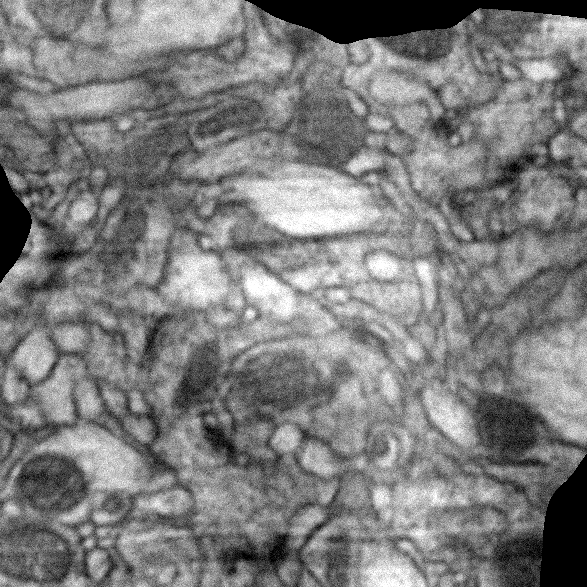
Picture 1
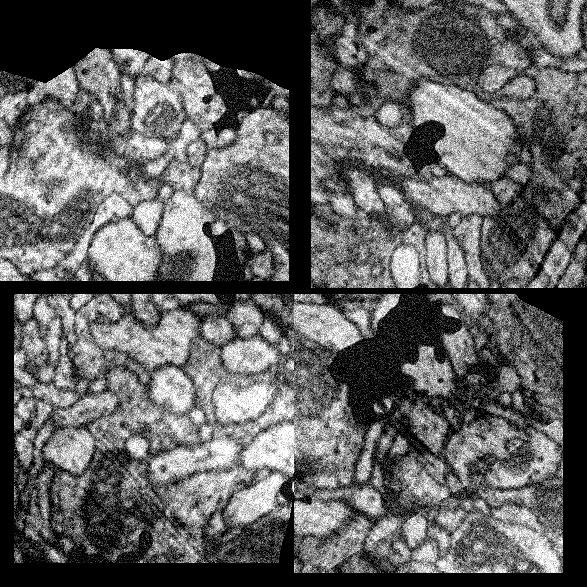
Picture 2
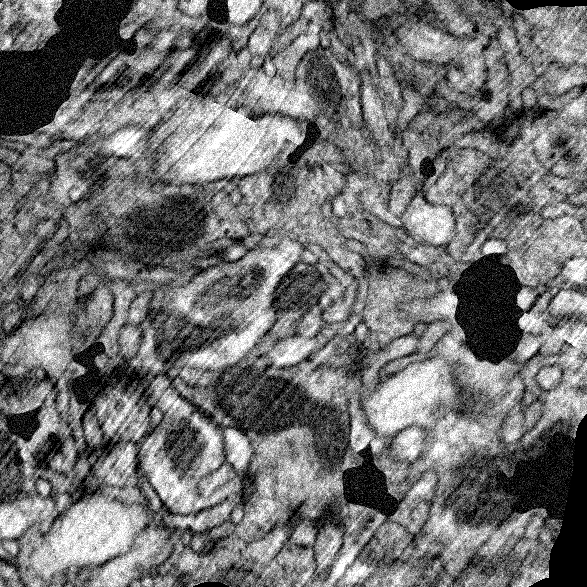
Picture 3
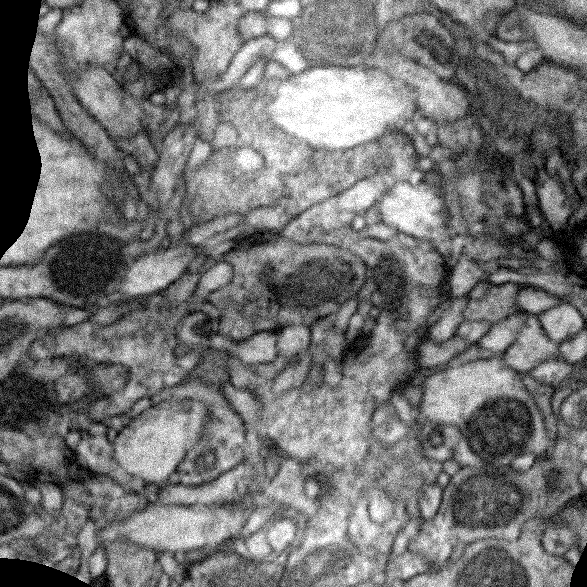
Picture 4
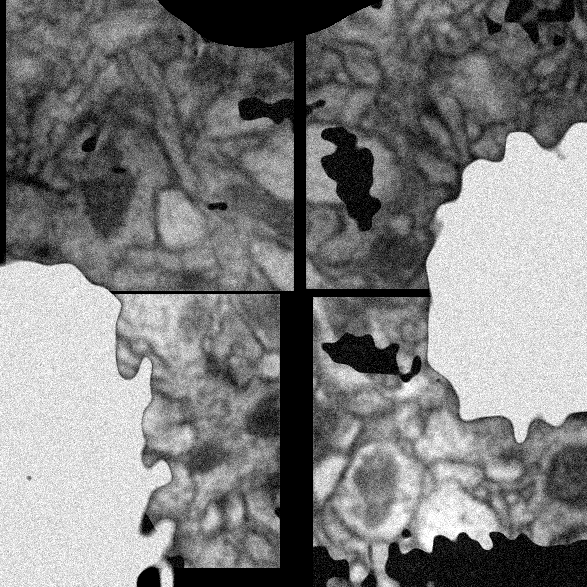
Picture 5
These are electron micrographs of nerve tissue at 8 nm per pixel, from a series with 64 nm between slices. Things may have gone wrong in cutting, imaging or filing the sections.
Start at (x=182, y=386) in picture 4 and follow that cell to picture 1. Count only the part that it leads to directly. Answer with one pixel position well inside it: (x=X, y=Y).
(x=375, y=530)

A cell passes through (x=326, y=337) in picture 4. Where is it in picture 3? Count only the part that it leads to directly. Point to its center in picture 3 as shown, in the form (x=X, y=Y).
(x=312, y=320)

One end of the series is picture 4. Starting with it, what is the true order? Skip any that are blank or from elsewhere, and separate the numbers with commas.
4, 1, 5, 3, 2

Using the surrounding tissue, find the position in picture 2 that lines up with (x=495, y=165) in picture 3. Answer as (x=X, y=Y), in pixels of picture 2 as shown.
(x=105, y=539)

